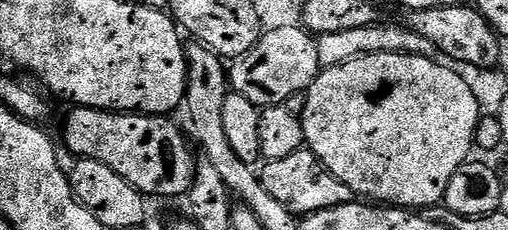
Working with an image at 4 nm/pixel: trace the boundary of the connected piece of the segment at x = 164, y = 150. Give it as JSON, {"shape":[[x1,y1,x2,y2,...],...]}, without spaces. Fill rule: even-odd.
{"shape":[[75,106,75,107,74,107,74,109,72,109,72,111,73,111,73,112,72,112,72,114,71,114,71,115,69,115,69,116,68,116,68,118,67,118,67,123,65,123,65,124,64,124,64,126,63,126,63,142,64,142,64,144,65,144,65,145,67,145,67,146,68,146,68,148,69,148,69,149,71,149,71,150,72,150,72,152,73,152,73,153,75,153,75,155,74,155,74,157,75,157,75,158,76,158,76,159,80,159,80,158,92,158,92,159,93,159,93,160,101,160,101,164,109,164,109,168,113,168,113,172,117,172,117,176,121,176,121,177,122,177,122,178,124,178,124,179,125,179,125,180,129,180,129,184,133,184,133,188,137,188,137,189,138,189,138,190,140,190,140,191,141,191,141,192,142,192,142,194,144,194,144,196,150,196,150,197,151,197,151,198,152,198,152,199,154,199,154,198,153,198,153,197,155,197,155,198,179,198,179,197,181,197,181,196,182,196,182,194,183,194,183,197,184,197,184,195,186,195,186,194,187,194,187,193,188,193,188,191,190,191,190,189,191,189,191,185,192,185,192,184,193,184,193,180,194,180,194,179,195,179,195,163,196,163,196,161,197,161,197,154,196,154,196,151,195,151,195,150,194,150,194,149,193,149,193,146,192,146,192,143,191,143,191,142,190,142,190,141,189,141,189,138,188,138,188,142,189,142,189,143,187,143,187,138,186,138,186,136,185,136,185,135,183,135,183,134,182,134,182,132,181,132,181,131,179,131,179,126,178,126,178,124,177,124,177,123,175,123,175,122,170,122,170,121,171,121,171,120,172,120,172,119,171,119,171,118,170,118,170,117,167,117,167,116,160,116,160,115,158,115,158,114,136,114,136,113,134,113,134,112,120,112,120,111,118,111,118,110,98,110,98,109,97,109,97,108,89,108,89,107,88,107,88,106]]}

